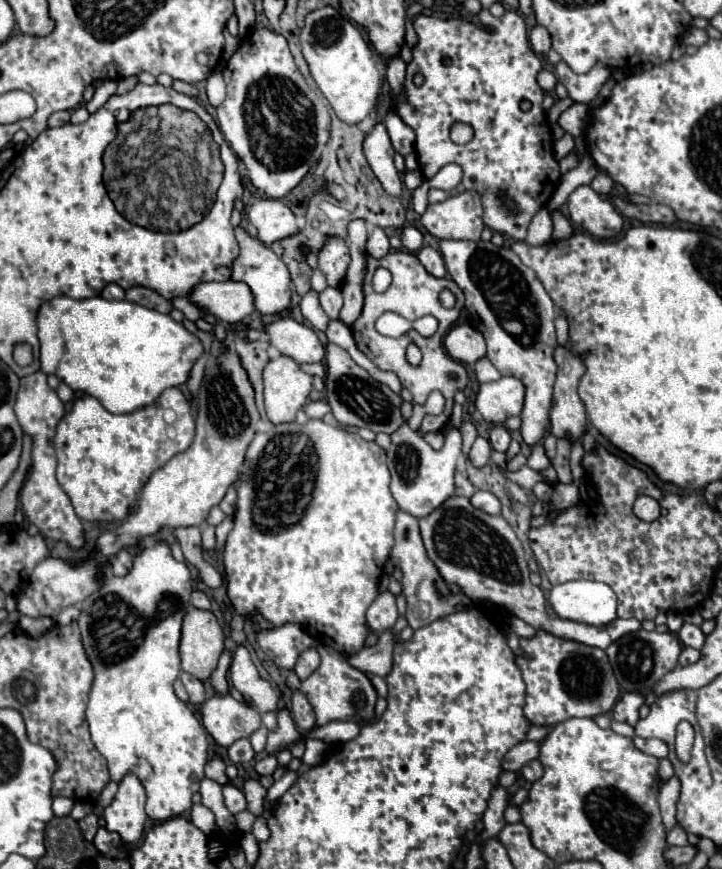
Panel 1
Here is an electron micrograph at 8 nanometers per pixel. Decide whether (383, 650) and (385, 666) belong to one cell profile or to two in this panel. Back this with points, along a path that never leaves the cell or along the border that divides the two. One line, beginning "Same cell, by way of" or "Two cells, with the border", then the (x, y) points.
Same cell, by way of (385, 658)

